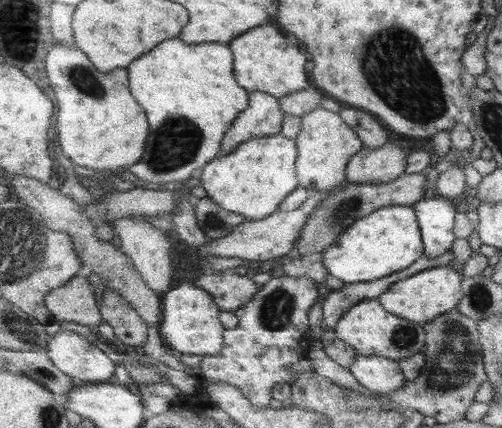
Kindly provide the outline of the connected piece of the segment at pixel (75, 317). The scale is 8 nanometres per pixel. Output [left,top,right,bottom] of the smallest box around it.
[45,272,104,328]

